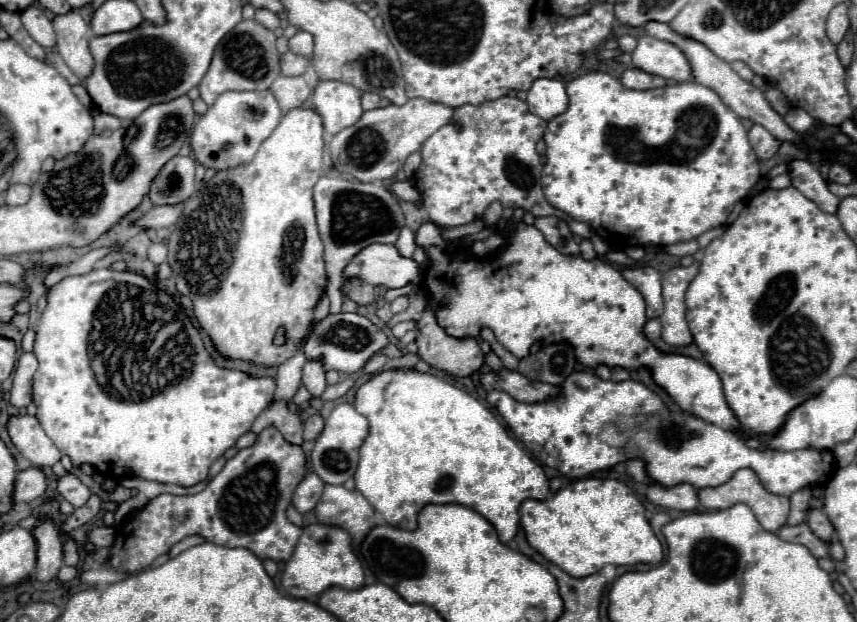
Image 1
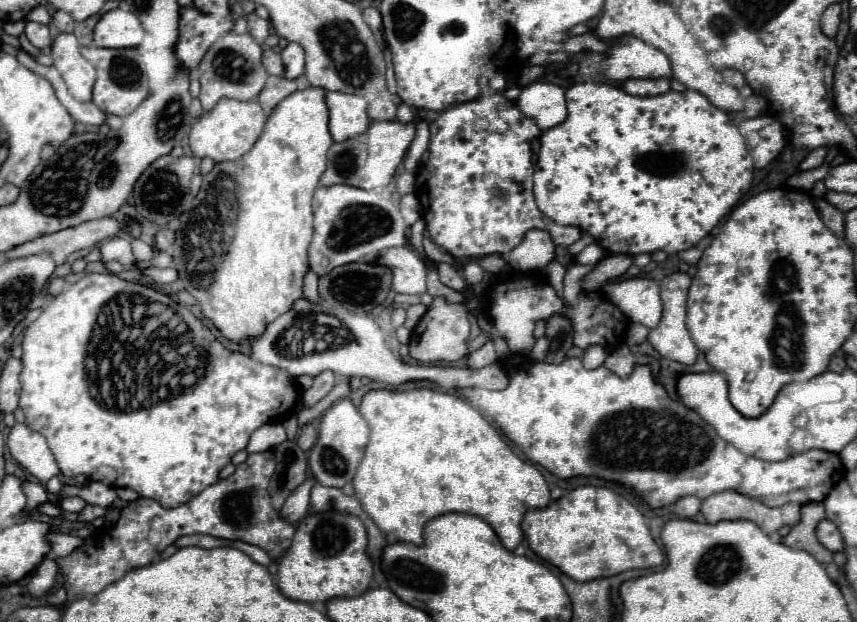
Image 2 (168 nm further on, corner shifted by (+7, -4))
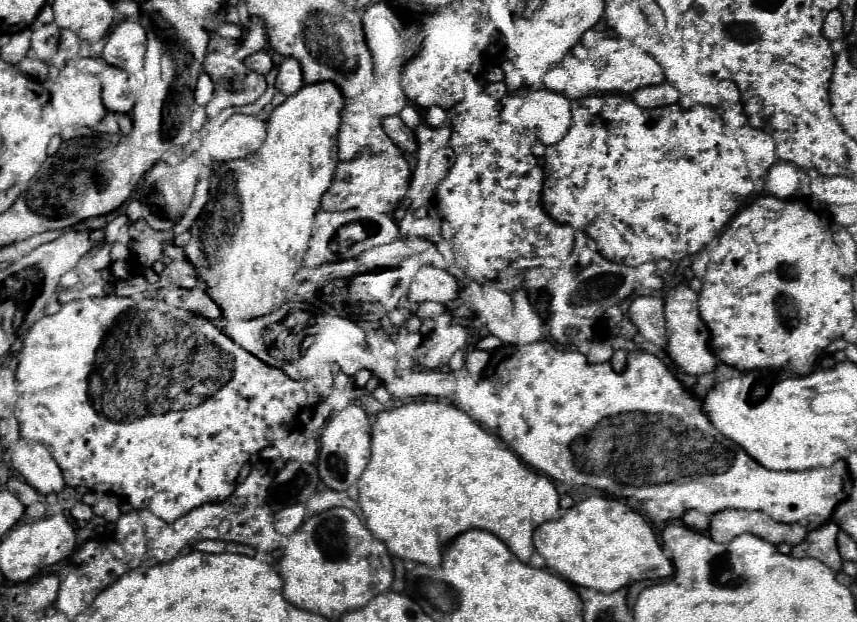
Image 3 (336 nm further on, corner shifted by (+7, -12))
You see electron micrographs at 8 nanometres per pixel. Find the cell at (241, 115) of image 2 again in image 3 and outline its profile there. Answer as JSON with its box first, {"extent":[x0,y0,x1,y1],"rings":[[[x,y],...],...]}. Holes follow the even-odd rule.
{"extent":[202,114,266,162],"rings":[[[232,114],[226,122],[208,122],[204,126],[202,148],[216,162],[246,158],[266,140],[266,122],[258,116]]]}

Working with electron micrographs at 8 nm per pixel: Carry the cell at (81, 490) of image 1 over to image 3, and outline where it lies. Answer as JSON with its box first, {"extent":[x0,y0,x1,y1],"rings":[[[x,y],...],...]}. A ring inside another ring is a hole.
{"extent":[70,502,94,520],"rings":[[[78,502],[78,504],[74,504],[74,508],[72,508],[70,516],[72,516],[72,518],[76,518],[76,520],[90,520],[94,514],[92,514],[92,508],[90,508],[90,506],[86,506],[86,504]]]}

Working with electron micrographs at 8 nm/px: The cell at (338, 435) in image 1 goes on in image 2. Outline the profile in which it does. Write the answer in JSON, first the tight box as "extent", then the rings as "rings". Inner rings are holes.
{"extent":[308,398,368,488],"rings":[[[348,398],[332,404],[320,420],[318,442],[310,450],[310,458],[308,458],[316,482],[334,488],[342,488],[344,484],[348,484],[354,476],[354,470],[358,468],[358,462],[362,460],[362,450],[366,448],[366,442],[368,442],[368,424],[358,414],[358,408]]]}

